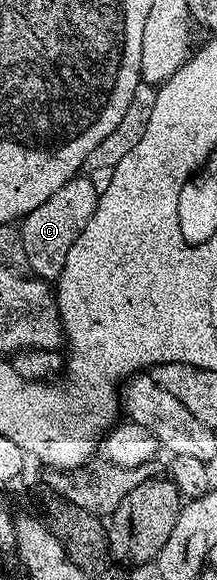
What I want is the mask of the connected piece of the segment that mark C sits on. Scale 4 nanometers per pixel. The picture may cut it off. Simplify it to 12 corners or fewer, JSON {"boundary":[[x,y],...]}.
{"boundary":[[87,176],[20,219],[25,261],[55,280],[97,207]]}

